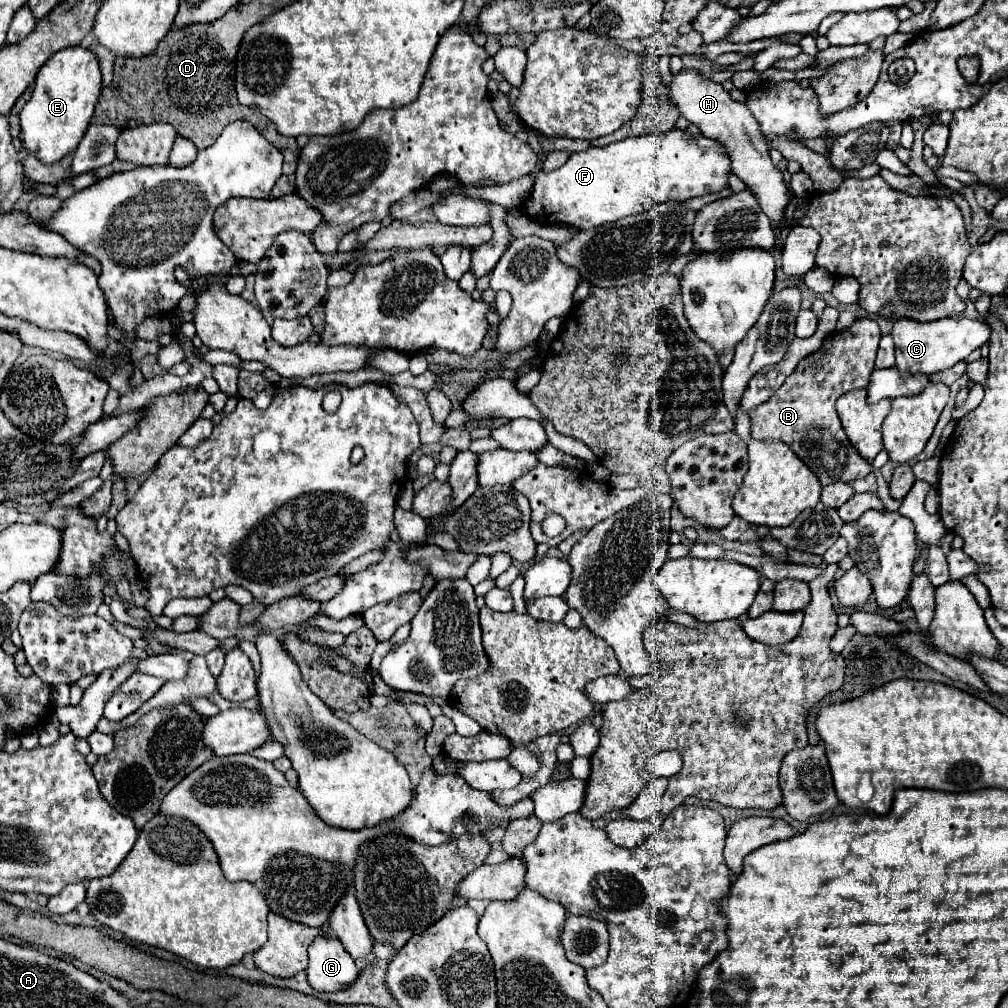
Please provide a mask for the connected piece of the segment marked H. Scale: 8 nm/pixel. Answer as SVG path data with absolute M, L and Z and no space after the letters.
M682 70L678 74L672 74L672 84L668 88L670 98L680 108L680 114L686 116L692 124L696 124L706 138L720 140L720 144L726 148L732 172L748 186L748 190L756 196L760 202L762 212L770 218L772 228L780 228L786 220L786 206L792 200L792 194L784 182L782 172L776 164L770 160L770 146L766 138L760 134L758 122L754 120L752 112L746 108L746 104L740 104L730 98L730 94L722 88L722 84L716 84L712 80L706 80L696 70Z

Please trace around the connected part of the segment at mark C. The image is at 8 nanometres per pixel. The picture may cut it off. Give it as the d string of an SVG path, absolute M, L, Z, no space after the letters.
M966 316L942 318L934 322L896 320L892 338L896 346L896 366L900 372L934 374L966 360L976 348L982 348L990 338L990 326L986 322L972 320Z

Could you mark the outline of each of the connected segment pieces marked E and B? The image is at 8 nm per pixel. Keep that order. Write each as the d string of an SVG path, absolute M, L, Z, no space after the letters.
M70 46L56 52L38 72L32 98L20 112L24 146L34 152L44 164L54 164L72 152L82 140L94 104L102 90L102 72L94 52L82 46Z
M870 318L856 320L846 330L826 336L820 350L798 362L784 384L750 416L750 434L756 440L782 440L794 454L818 476L822 486L832 482L852 482L872 472L872 464L864 460L850 444L836 414L836 400L850 390L866 388L882 332Z

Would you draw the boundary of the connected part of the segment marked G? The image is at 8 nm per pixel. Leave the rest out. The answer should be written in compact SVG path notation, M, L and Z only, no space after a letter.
M318 936L308 948L308 984L318 992L338 992L348 988L360 974L352 956L338 938Z

